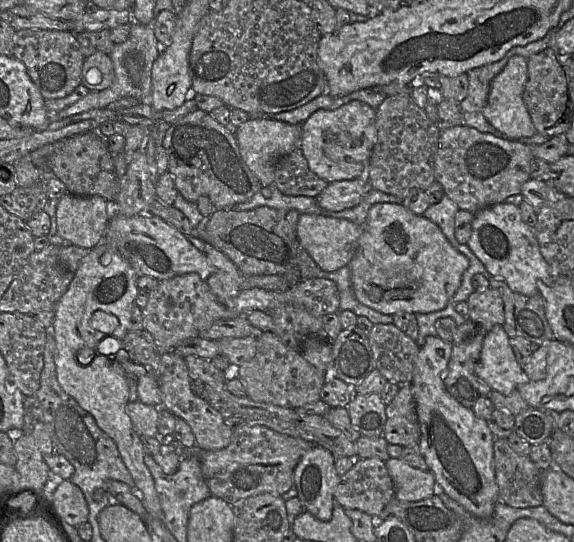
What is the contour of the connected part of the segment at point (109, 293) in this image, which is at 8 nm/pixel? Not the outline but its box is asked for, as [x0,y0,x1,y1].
[54,235,163,521]

